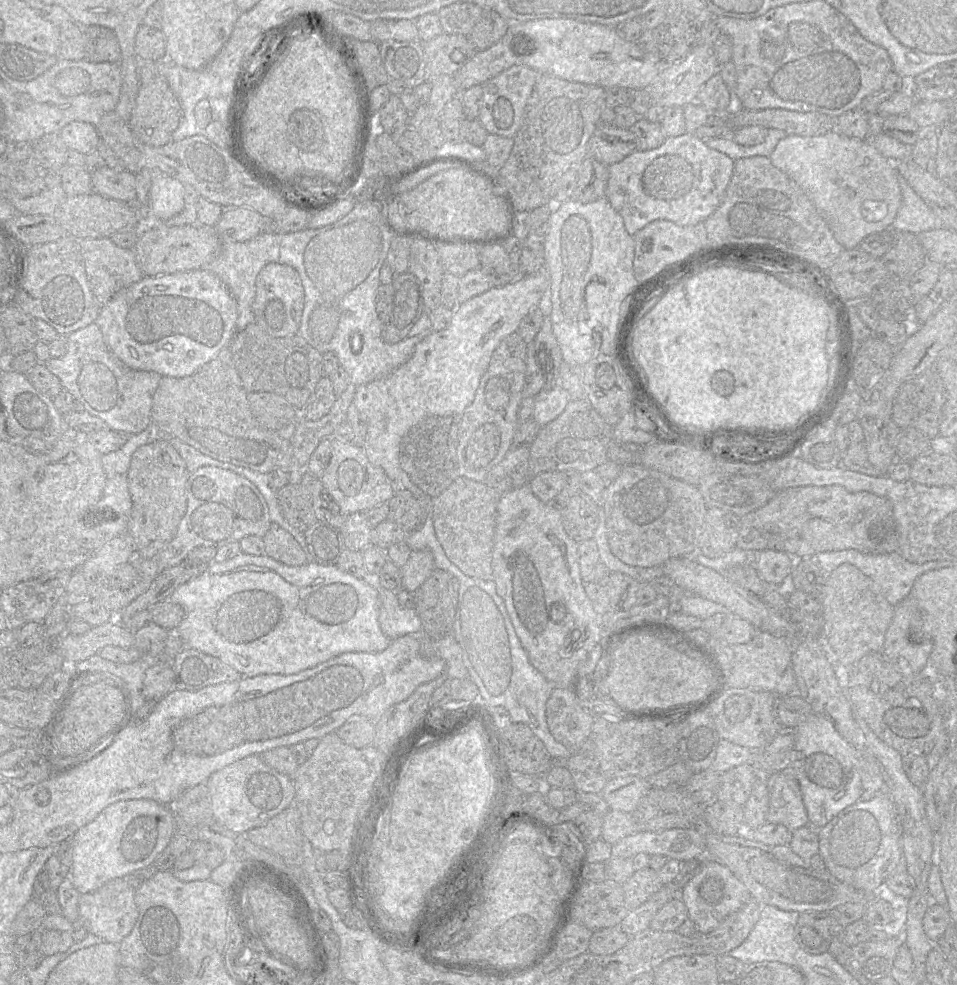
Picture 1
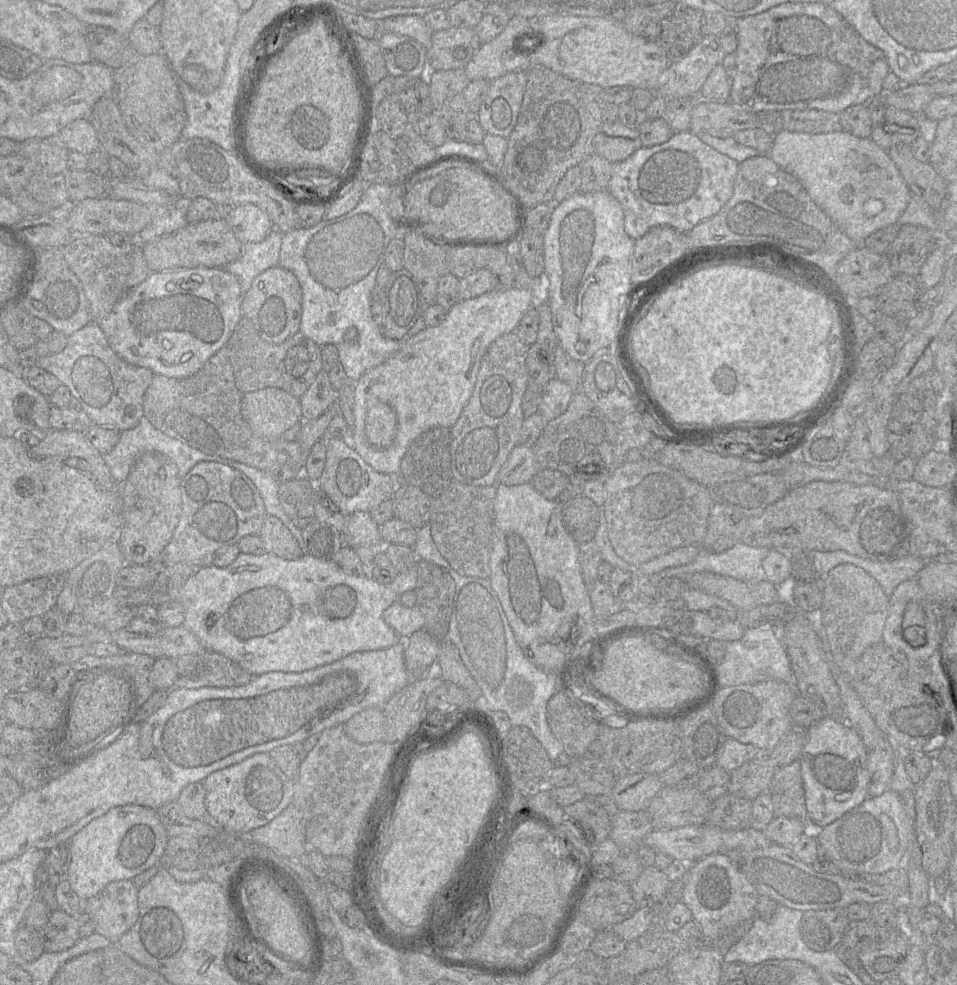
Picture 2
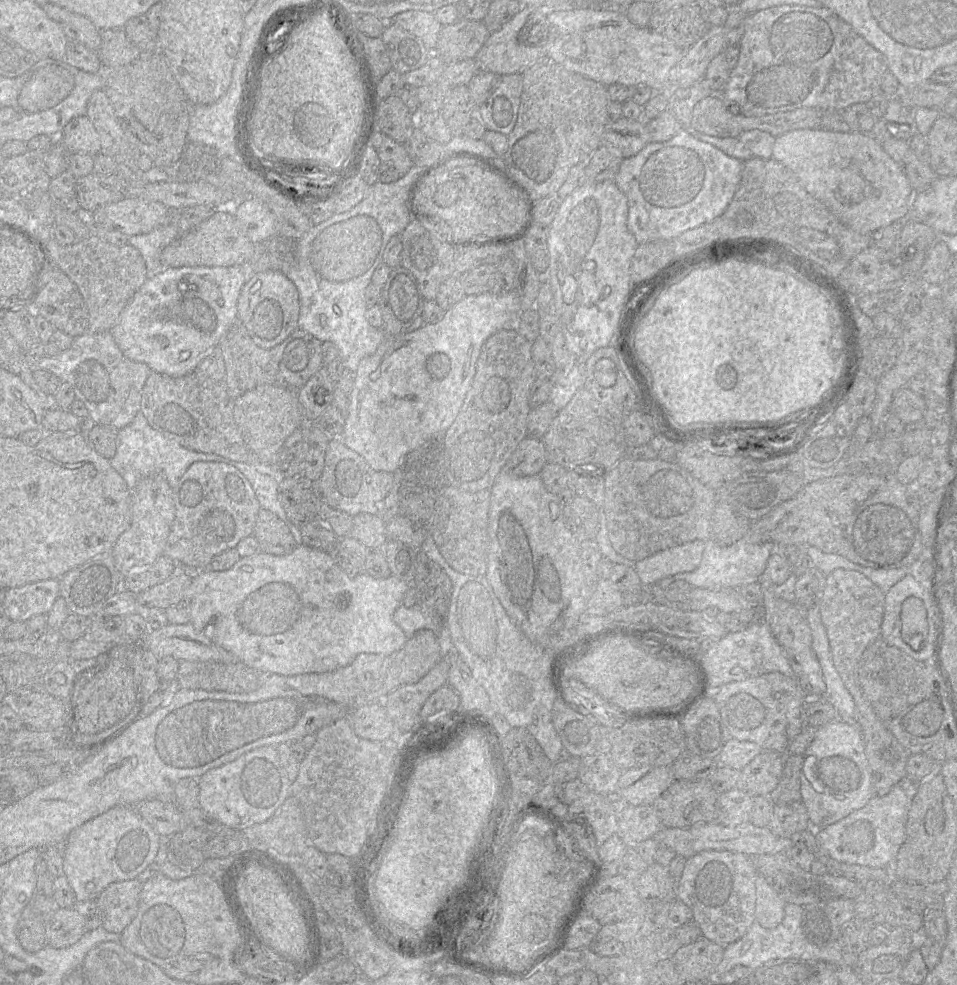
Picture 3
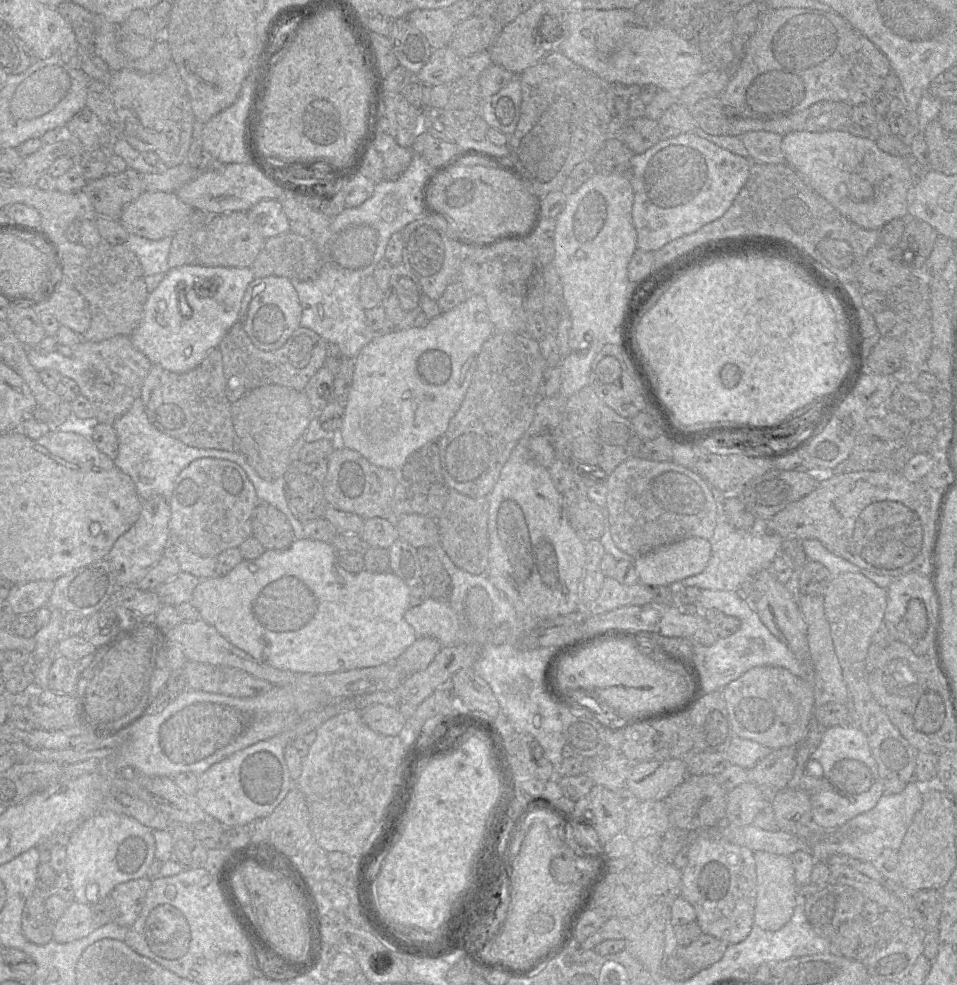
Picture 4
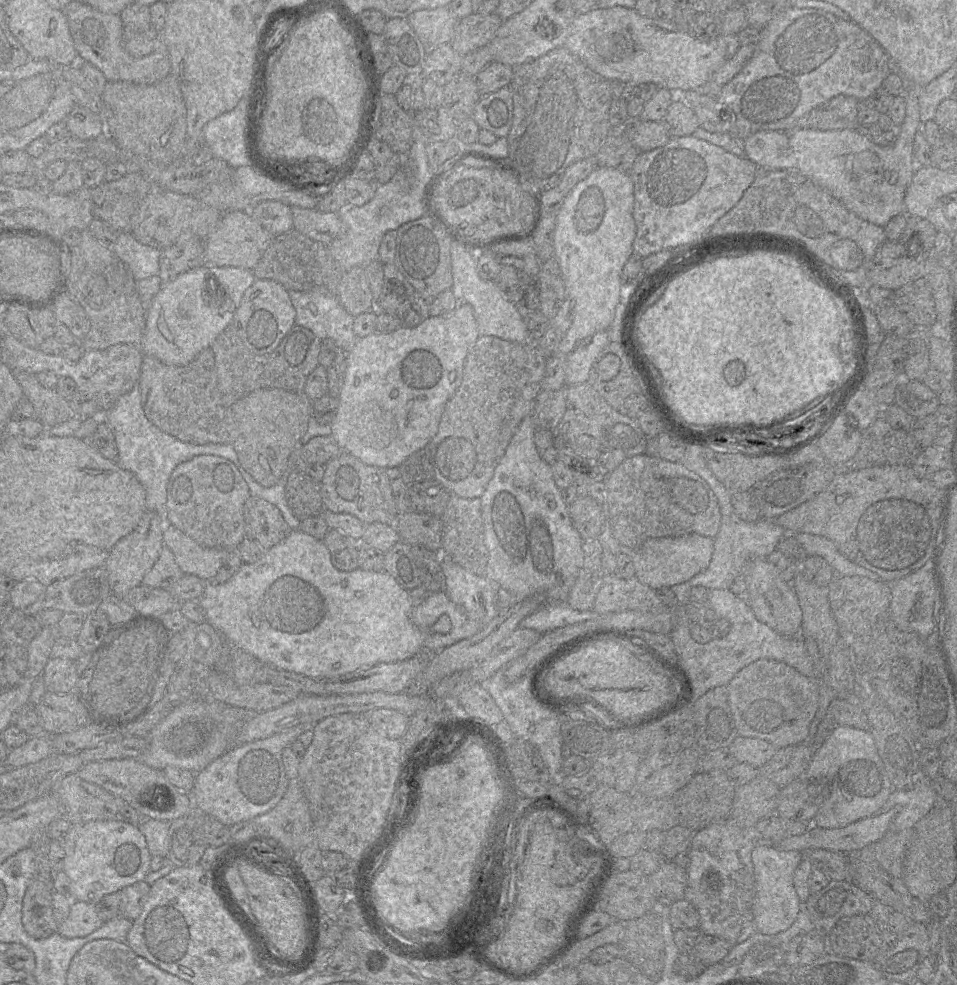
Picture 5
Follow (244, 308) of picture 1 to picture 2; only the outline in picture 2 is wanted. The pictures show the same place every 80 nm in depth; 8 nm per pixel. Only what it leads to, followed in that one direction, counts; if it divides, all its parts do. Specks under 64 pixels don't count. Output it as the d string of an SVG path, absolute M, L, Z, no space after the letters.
M273 228L262 241L243 243L240 256L223 267L236 276L242 295L250 289L255 277L278 265L282 234Z

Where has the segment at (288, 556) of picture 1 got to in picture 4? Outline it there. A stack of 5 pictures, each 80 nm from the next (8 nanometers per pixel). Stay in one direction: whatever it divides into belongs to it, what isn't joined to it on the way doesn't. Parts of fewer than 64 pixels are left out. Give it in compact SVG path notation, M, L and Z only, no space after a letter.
M258 501L251 516L252 536L265 550L282 551L295 541L293 528L286 516L275 506Z

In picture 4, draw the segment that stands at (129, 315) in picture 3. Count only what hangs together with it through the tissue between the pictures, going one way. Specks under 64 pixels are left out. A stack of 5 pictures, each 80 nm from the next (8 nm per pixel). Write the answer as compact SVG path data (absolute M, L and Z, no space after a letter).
M189 263L169 268L156 289L148 294L142 320L129 336L132 345L152 365L158 365L167 371L181 374L196 368L211 350L218 348L224 336L237 322L244 293L254 278L250 267L204 266Z

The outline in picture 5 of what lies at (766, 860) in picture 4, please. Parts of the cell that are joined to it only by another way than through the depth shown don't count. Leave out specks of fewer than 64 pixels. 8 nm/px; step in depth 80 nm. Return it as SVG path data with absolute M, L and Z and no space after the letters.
M757 839L752 851L752 864L755 875L755 895L752 905L754 925L757 932L774 935L787 930L801 910L801 901L794 887L794 872L804 858L804 853L784 851L771 843Z

